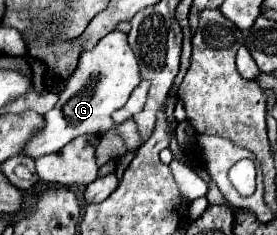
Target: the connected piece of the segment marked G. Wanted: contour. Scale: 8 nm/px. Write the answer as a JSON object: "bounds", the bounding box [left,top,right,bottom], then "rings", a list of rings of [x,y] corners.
{"bounds":[27,30,139,156],"rings":[[[117,30],[109,32],[95,44],[95,48],[79,56],[75,70],[69,74],[69,78],[63,84],[63,90],[59,92],[55,108],[43,116],[45,126],[39,132],[39,138],[35,138],[35,142],[31,142],[31,146],[27,148],[27,156],[45,156],[51,152],[59,152],[59,148],[63,148],[67,142],[81,134],[107,132],[109,128],[113,128],[111,114],[127,102],[131,90],[139,82],[139,62],[127,42],[127,36]]]}

